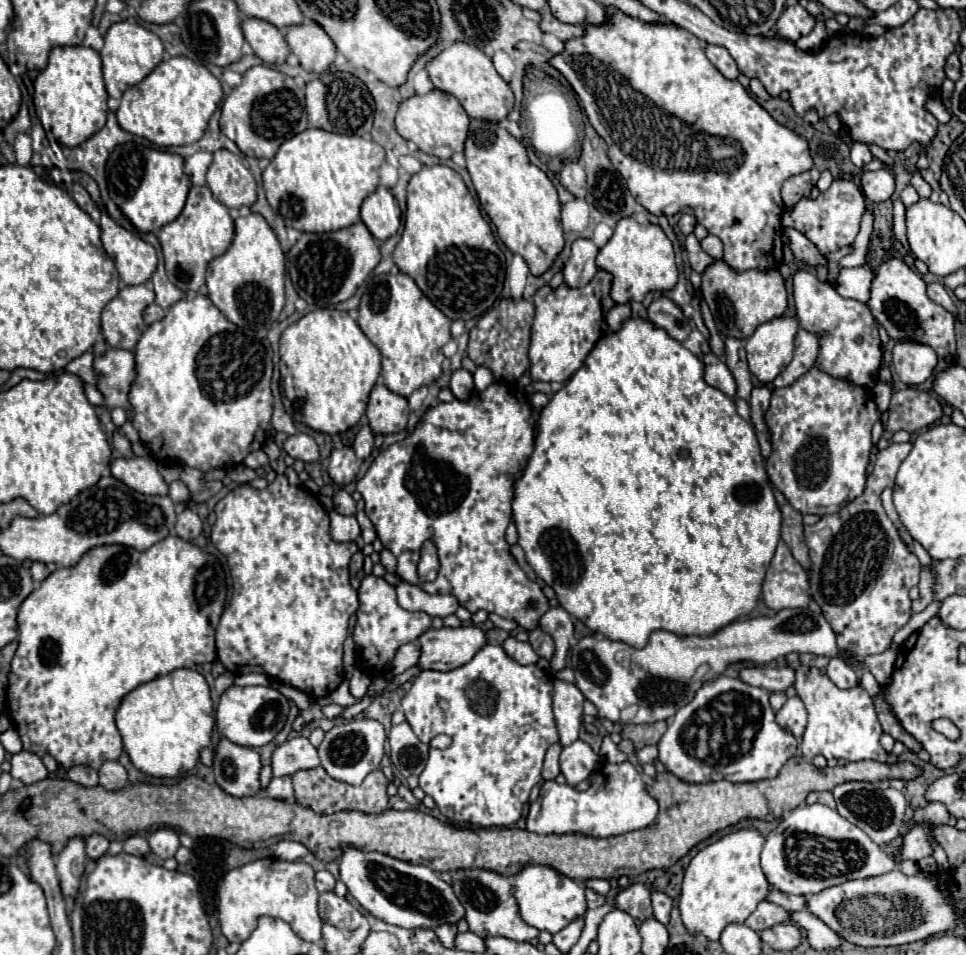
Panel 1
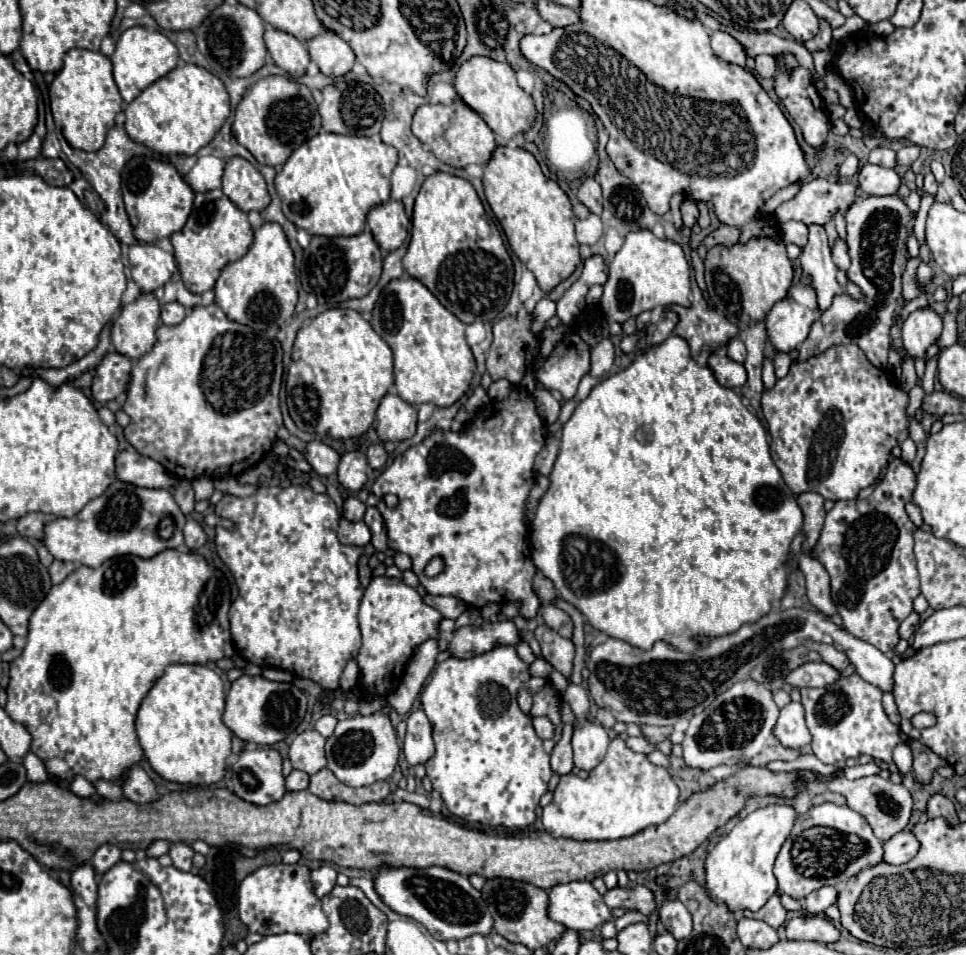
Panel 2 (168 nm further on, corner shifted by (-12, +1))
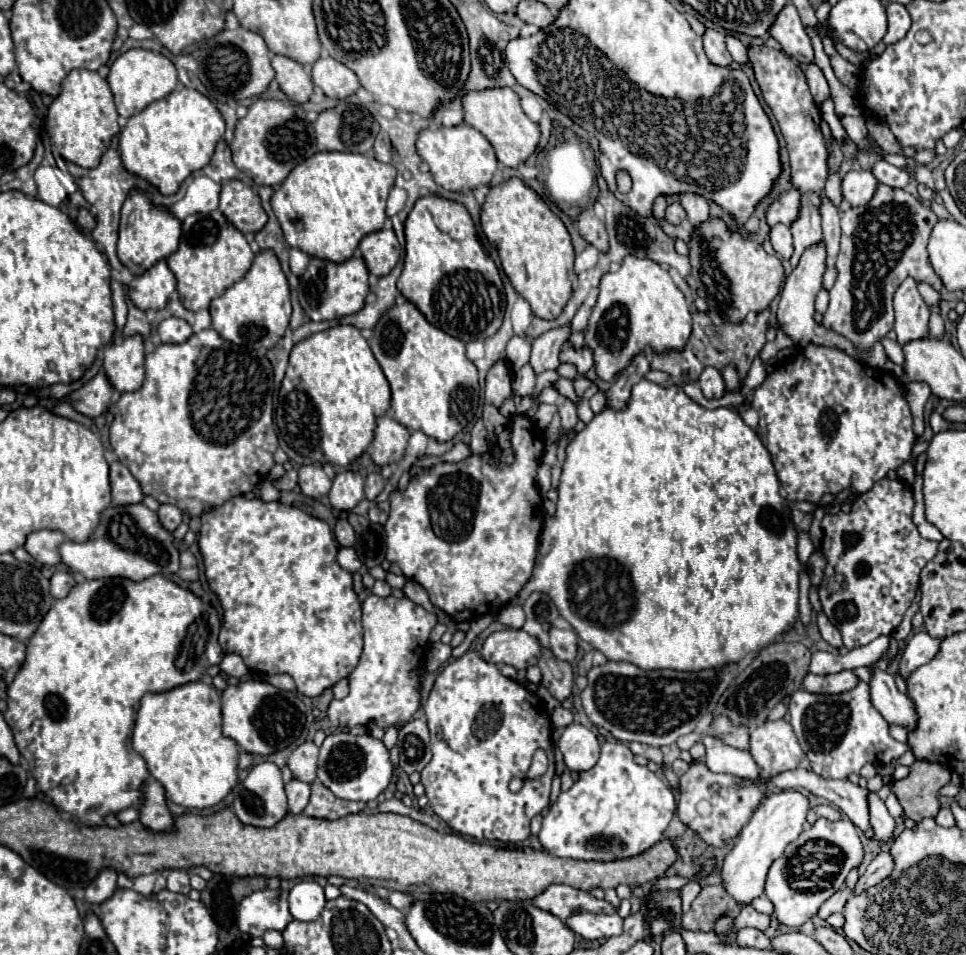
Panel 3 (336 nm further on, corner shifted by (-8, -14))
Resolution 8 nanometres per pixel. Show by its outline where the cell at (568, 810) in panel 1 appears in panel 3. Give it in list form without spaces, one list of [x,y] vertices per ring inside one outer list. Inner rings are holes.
[[[605,741],[601,747],[601,757],[597,765],[589,771],[579,773],[579,781],[573,783],[569,791],[561,791],[549,813],[543,817],[543,827],[539,833],[539,841],[545,851],[555,857],[569,859],[593,859],[593,861],[613,861],[625,859],[643,853],[661,841],[663,831],[671,823],[675,815],[675,795],[671,787],[659,779],[647,767],[641,767],[633,761],[633,753],[625,743]]]

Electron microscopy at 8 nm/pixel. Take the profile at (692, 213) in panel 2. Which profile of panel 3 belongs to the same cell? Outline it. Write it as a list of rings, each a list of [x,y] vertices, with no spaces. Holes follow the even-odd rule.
[[[673,203],[667,207],[667,215],[665,219],[671,223],[671,225],[681,225],[685,221],[685,209],[681,207],[681,203]]]

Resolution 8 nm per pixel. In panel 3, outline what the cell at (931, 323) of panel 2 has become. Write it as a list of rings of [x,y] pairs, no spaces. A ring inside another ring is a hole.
[[[905,279],[893,299],[897,343],[909,343],[929,337],[929,305],[917,291],[915,279]]]

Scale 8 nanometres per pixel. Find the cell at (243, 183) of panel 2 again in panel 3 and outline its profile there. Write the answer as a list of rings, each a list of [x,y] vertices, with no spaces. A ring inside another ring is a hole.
[[[227,181],[221,185],[219,209],[241,233],[257,233],[267,223],[267,213],[261,207],[259,195],[241,181]]]

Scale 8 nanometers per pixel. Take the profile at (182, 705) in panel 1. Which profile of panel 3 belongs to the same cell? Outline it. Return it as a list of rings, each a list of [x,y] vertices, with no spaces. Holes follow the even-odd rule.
[[[191,681],[173,687],[171,691],[147,693],[141,699],[141,707],[137,711],[137,719],[133,727],[133,749],[145,759],[149,775],[163,785],[167,799],[189,809],[205,809],[217,805],[237,783],[239,747],[233,739],[223,737],[221,699],[217,695],[217,689],[203,681]]]

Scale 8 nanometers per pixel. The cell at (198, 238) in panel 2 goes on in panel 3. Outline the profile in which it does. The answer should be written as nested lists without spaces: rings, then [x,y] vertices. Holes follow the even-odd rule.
[[[215,209],[207,215],[189,215],[183,221],[183,235],[179,249],[167,257],[169,269],[177,277],[177,291],[181,303],[189,311],[207,309],[211,299],[219,297],[227,287],[237,283],[251,267],[253,251],[245,239],[245,235],[233,227],[225,215]]]

